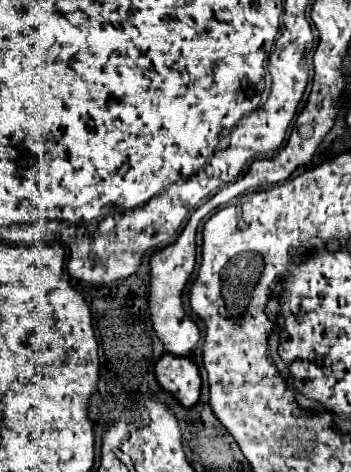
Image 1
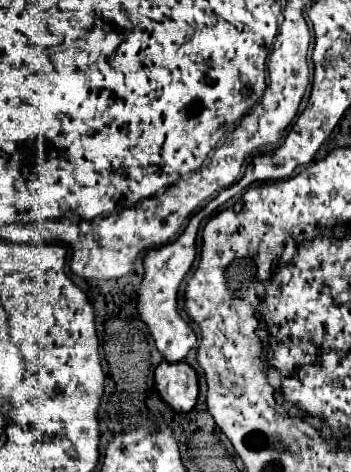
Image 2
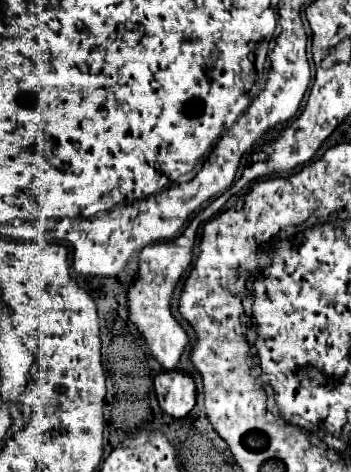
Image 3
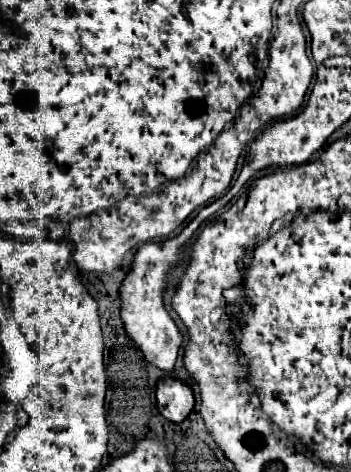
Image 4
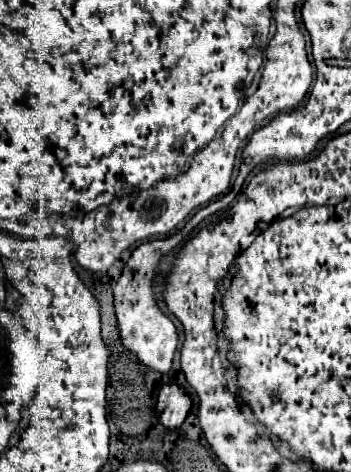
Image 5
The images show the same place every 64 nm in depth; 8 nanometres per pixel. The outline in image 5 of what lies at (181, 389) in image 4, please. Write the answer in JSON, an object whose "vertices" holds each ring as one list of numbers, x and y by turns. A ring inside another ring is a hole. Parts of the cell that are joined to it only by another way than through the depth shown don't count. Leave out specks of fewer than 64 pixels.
{"vertices":[[164,384,160,388,156,414,162,426,166,426,168,430,178,430,186,420,190,408,192,408,192,400,180,386]]}

